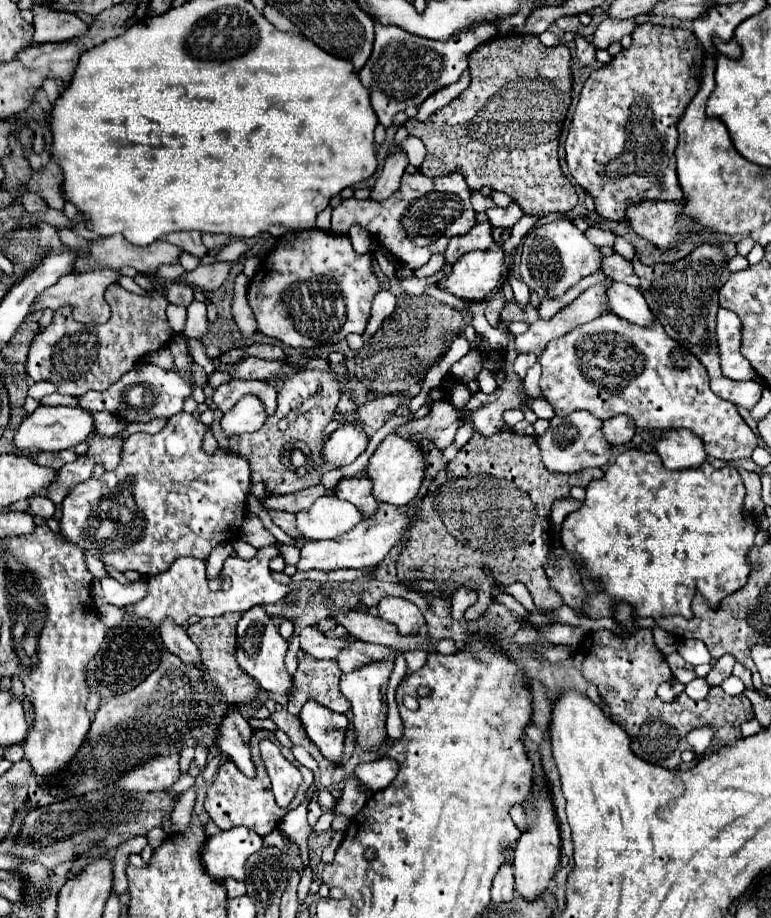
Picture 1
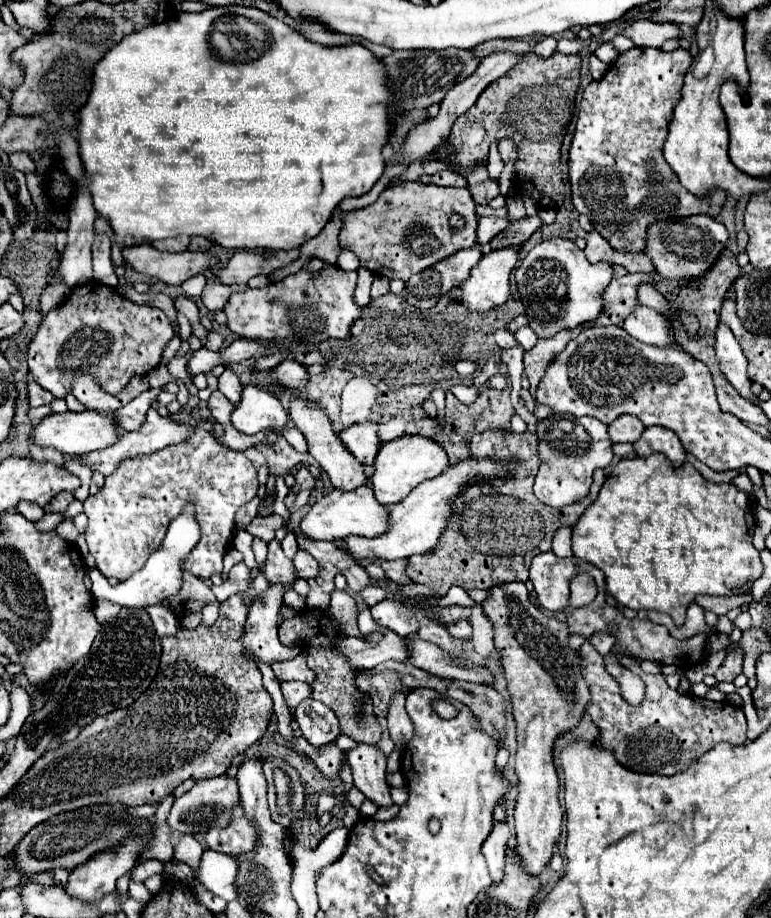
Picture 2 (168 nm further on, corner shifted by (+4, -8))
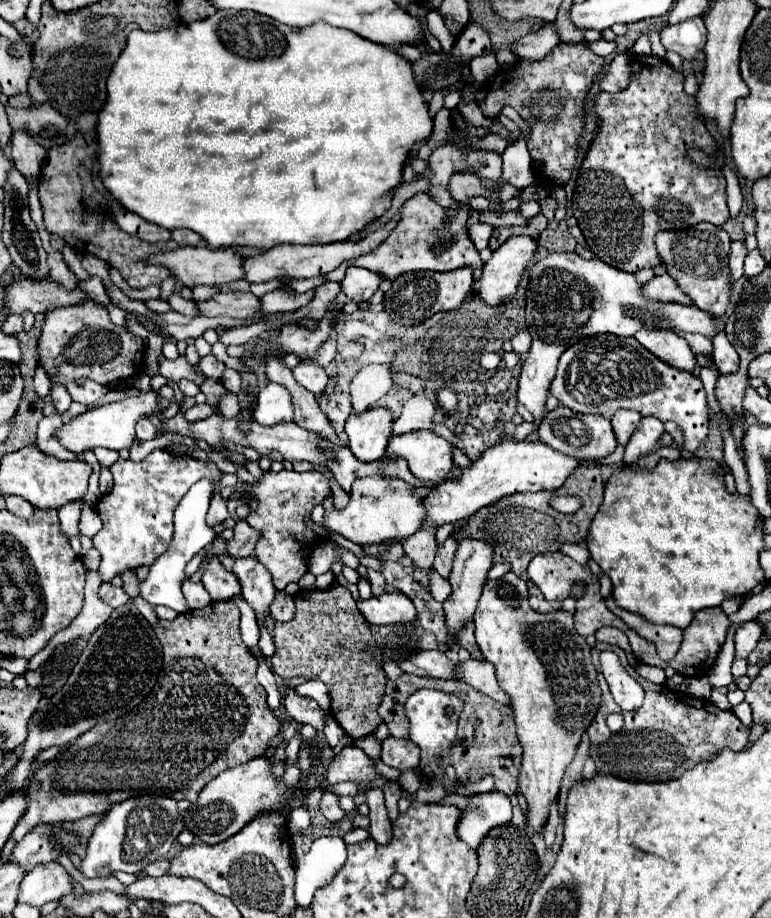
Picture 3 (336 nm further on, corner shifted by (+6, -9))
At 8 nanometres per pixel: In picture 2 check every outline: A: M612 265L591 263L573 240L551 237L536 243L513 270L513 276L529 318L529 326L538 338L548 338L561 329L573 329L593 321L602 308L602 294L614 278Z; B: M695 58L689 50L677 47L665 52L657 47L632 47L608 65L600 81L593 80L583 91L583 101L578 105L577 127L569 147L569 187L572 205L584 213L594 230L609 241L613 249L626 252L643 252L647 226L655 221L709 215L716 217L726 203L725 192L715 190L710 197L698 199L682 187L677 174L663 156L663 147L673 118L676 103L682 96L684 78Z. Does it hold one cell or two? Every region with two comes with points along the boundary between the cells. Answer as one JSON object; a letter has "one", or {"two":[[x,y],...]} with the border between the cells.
{"A":"one","B":"one"}

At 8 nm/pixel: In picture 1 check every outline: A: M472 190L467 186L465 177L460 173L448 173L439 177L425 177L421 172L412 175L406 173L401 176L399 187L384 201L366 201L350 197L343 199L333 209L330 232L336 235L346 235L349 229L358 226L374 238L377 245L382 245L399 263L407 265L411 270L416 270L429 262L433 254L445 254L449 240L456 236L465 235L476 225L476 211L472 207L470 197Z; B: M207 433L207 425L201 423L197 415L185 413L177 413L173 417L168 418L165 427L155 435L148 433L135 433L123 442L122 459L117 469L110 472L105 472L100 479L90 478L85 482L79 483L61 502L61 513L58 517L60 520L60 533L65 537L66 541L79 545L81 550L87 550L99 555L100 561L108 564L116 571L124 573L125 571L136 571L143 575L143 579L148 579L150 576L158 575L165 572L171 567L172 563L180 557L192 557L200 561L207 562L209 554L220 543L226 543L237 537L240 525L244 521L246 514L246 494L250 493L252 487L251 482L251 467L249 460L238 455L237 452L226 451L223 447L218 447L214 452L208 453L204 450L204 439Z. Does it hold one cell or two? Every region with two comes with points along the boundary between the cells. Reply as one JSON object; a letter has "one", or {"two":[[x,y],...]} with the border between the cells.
{"A":"one","B":"one"}

